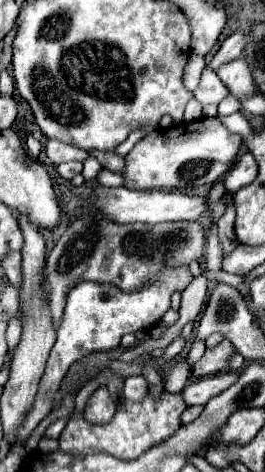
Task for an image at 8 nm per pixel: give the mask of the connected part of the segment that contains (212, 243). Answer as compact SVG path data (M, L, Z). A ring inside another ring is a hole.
M214 223L209 230L207 237L205 255L205 268L206 270L218 270L222 266L223 250L218 240L218 229Z

